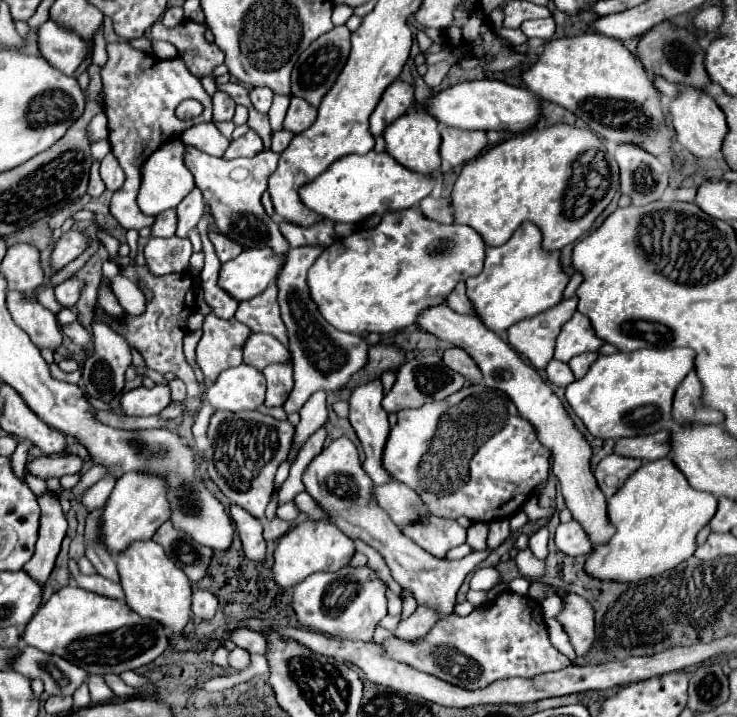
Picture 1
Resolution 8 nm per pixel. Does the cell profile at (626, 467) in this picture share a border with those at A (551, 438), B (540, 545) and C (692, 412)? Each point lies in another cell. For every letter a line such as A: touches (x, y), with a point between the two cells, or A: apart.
A: touches (598, 484)
B: apart
C: apart

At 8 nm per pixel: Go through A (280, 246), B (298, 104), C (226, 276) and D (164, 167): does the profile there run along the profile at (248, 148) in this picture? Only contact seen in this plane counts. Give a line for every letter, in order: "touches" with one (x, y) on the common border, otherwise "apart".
A: touches (242, 157)
B: apart
C: apart
D: apart

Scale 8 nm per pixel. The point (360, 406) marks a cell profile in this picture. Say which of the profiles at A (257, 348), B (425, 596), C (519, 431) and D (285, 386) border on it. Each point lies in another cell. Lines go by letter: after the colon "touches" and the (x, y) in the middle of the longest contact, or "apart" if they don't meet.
A: apart
B: touches (367, 473)
C: touches (382, 454)
D: apart

